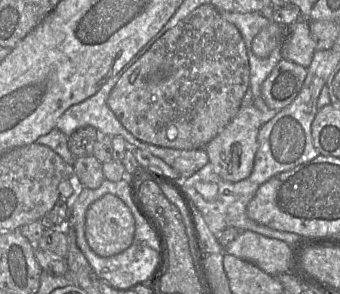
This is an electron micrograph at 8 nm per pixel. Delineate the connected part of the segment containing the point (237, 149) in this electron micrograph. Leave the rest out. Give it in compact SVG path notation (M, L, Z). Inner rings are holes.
M254 104L241 106L236 116L205 146L209 162L223 180L238 182L250 176L261 126L261 114Z

